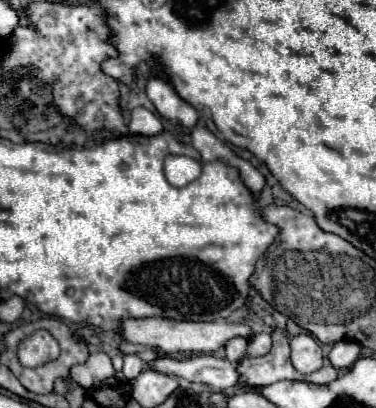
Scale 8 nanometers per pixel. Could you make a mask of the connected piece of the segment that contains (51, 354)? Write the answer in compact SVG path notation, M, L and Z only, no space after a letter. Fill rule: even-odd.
M38 330L20 344L18 358L24 366L34 368L34 366L54 360L58 356L58 352L60 352L60 348L58 348L56 340L46 330Z

